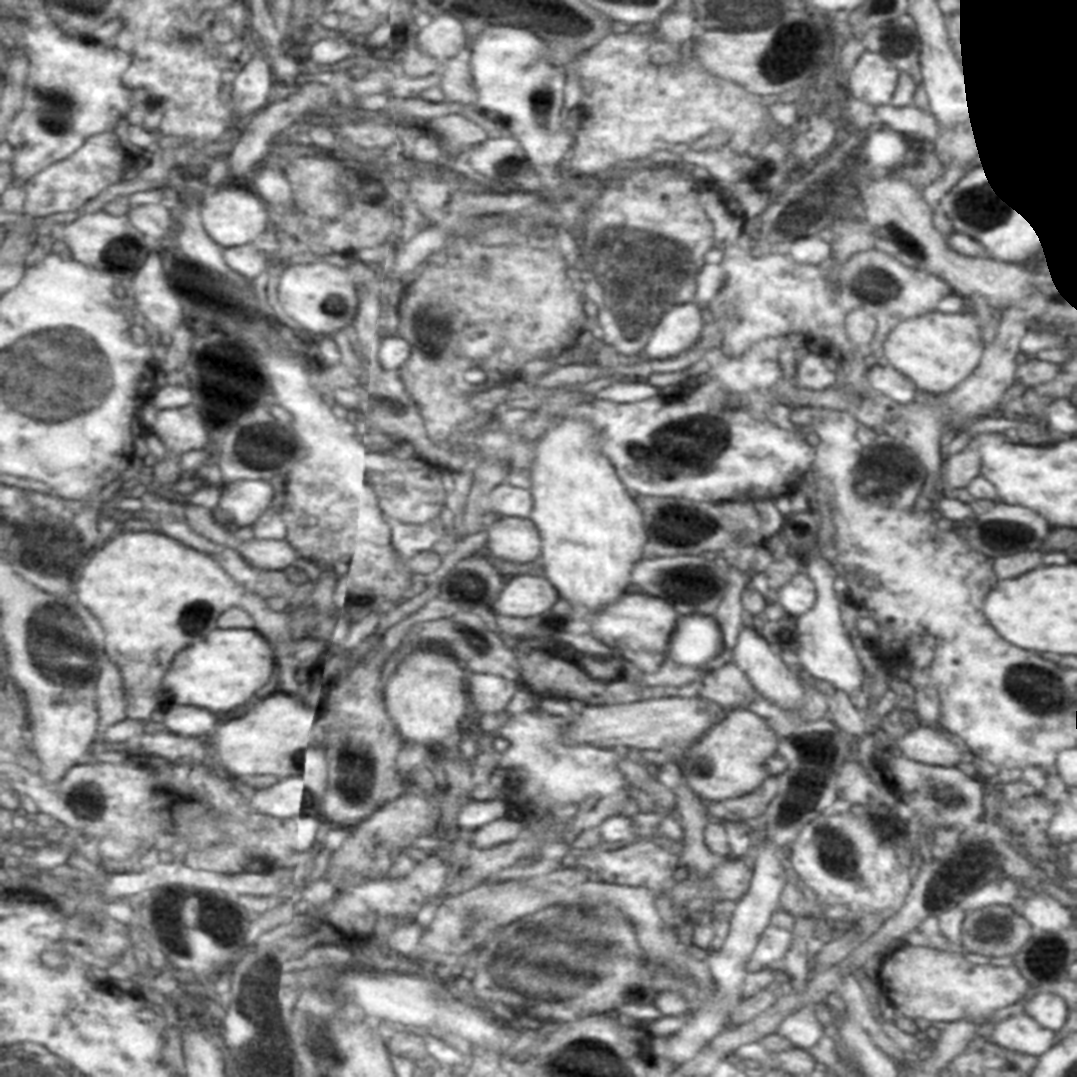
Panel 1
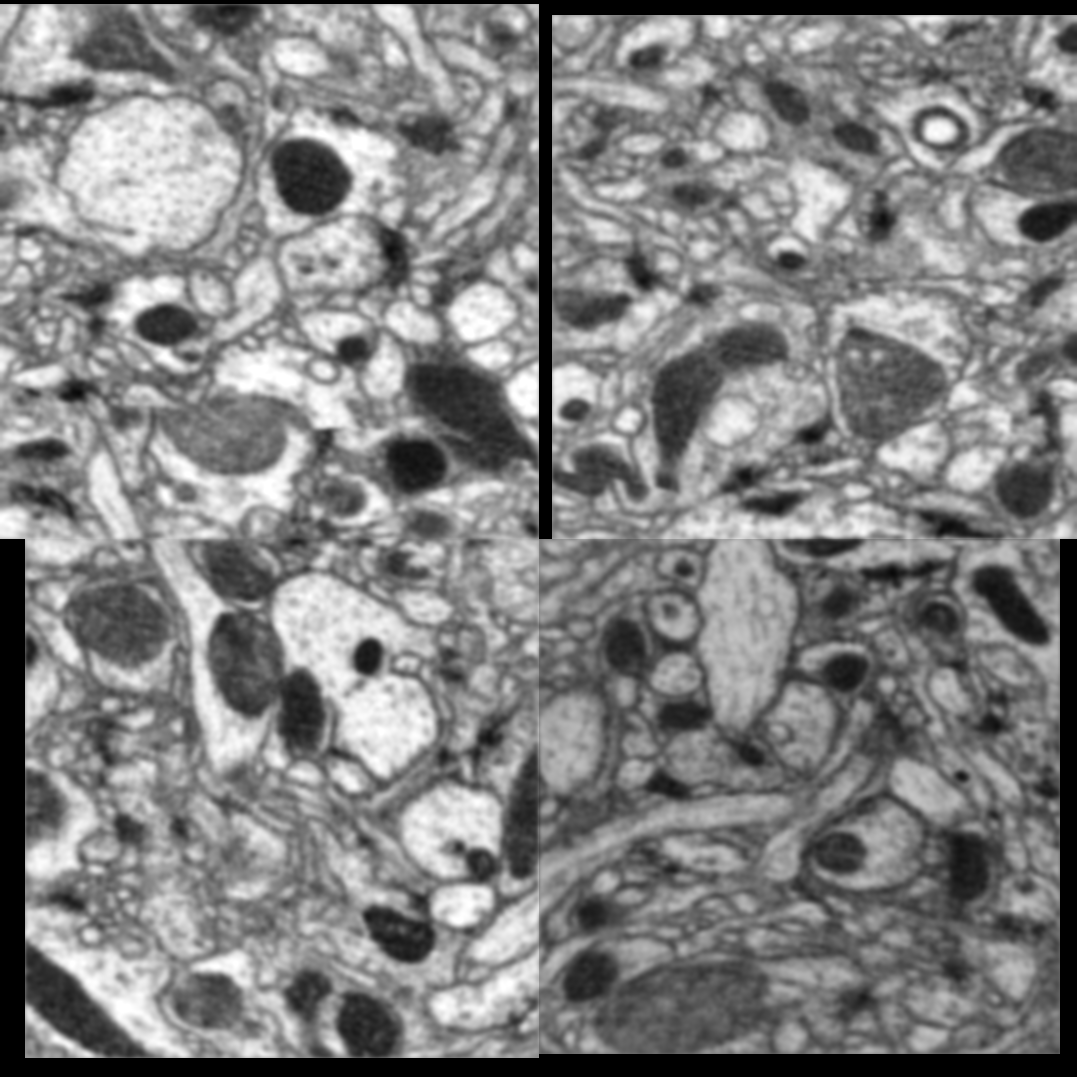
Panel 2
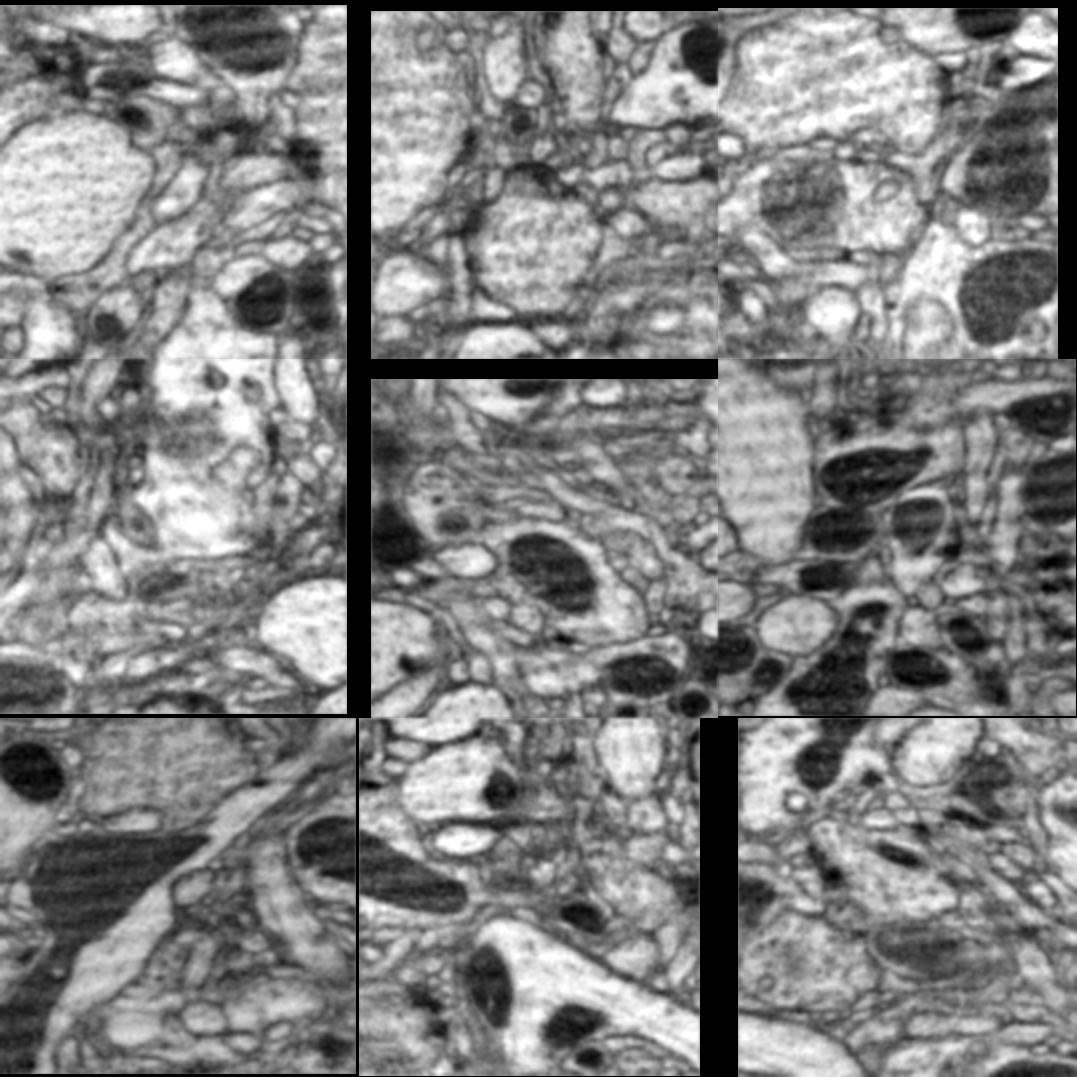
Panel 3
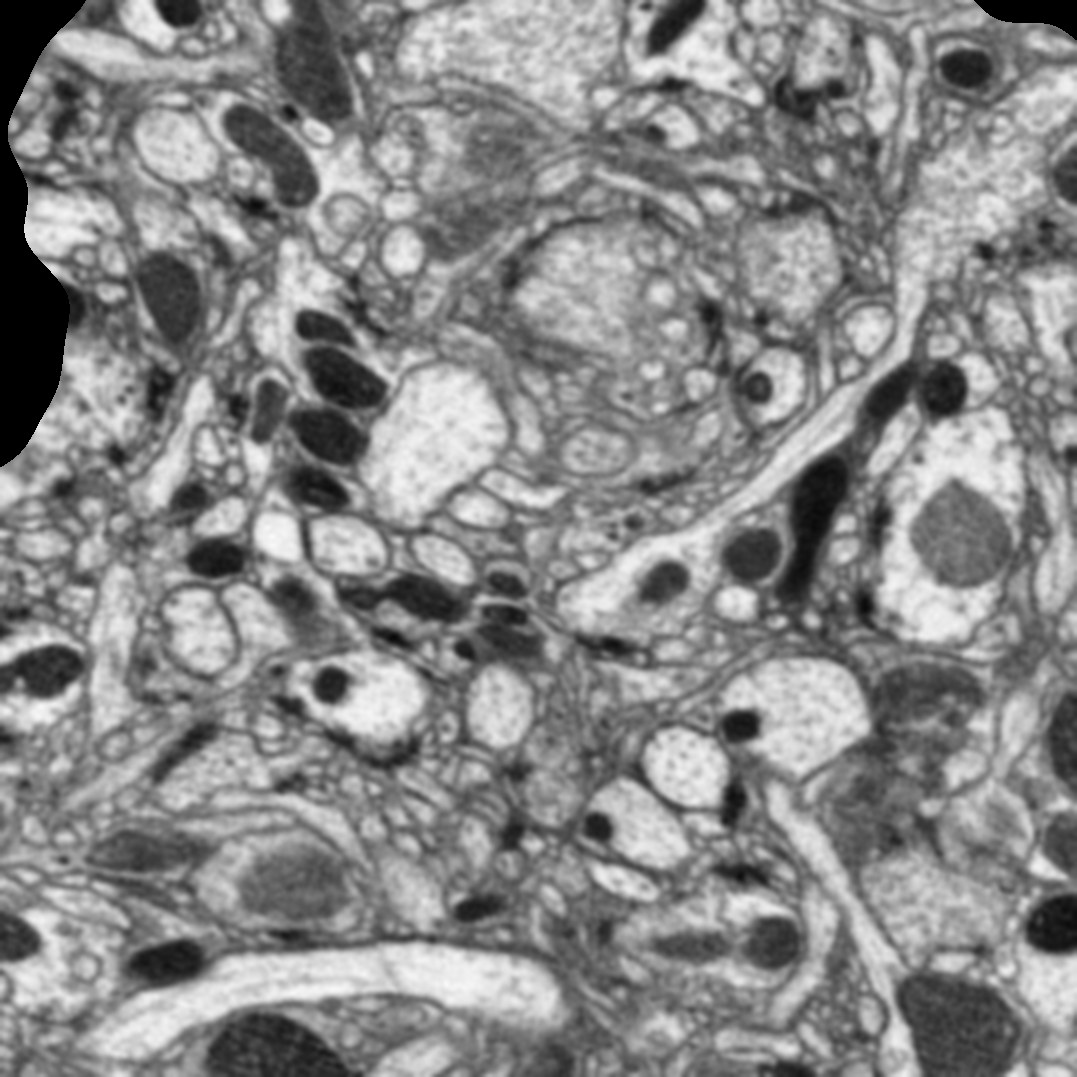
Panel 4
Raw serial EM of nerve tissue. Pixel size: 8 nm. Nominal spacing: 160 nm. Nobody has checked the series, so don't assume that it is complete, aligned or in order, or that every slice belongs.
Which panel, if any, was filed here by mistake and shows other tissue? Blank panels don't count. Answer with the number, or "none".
none

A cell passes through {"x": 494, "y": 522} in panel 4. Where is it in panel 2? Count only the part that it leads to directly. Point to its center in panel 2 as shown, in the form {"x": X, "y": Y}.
{"x": 673, "y": 616}

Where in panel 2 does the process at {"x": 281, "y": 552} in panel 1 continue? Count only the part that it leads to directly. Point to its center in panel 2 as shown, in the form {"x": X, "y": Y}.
{"x": 427, "y": 606}

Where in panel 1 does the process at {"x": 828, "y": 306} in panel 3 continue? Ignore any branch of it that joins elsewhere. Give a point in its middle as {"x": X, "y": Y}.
{"x": 681, "y": 330}

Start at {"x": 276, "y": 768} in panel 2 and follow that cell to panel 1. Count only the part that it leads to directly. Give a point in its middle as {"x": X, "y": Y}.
{"x": 108, "y": 694}

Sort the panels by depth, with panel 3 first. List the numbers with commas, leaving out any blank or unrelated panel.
3, 4, 1, 2

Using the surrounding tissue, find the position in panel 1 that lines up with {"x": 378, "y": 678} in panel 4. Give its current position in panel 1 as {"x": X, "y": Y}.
{"x": 553, "y": 748}

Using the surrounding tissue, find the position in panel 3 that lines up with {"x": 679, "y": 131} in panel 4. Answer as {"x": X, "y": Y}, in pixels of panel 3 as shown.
{"x": 675, "y": 166}

